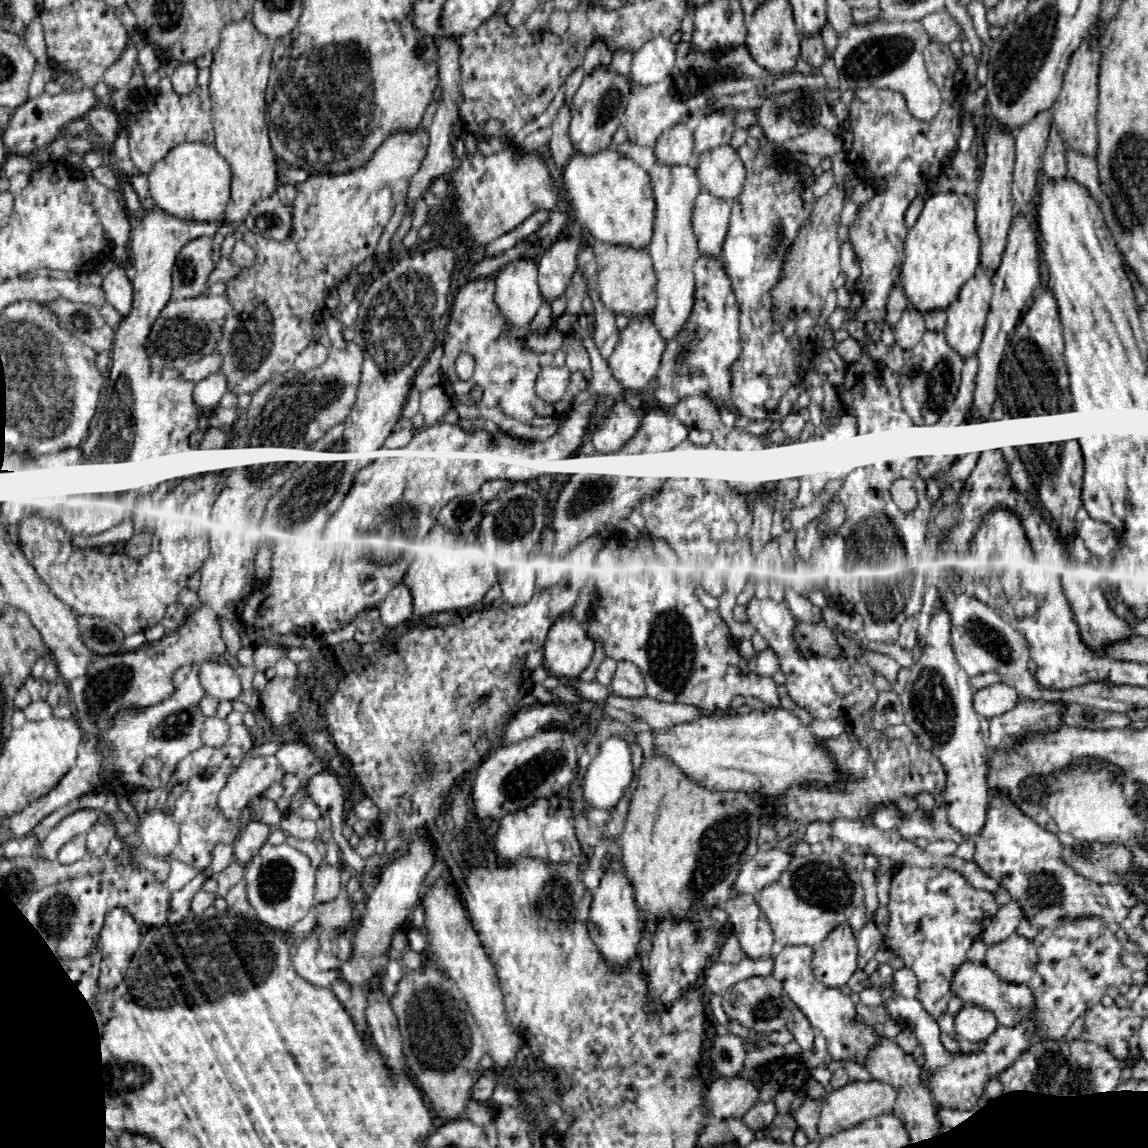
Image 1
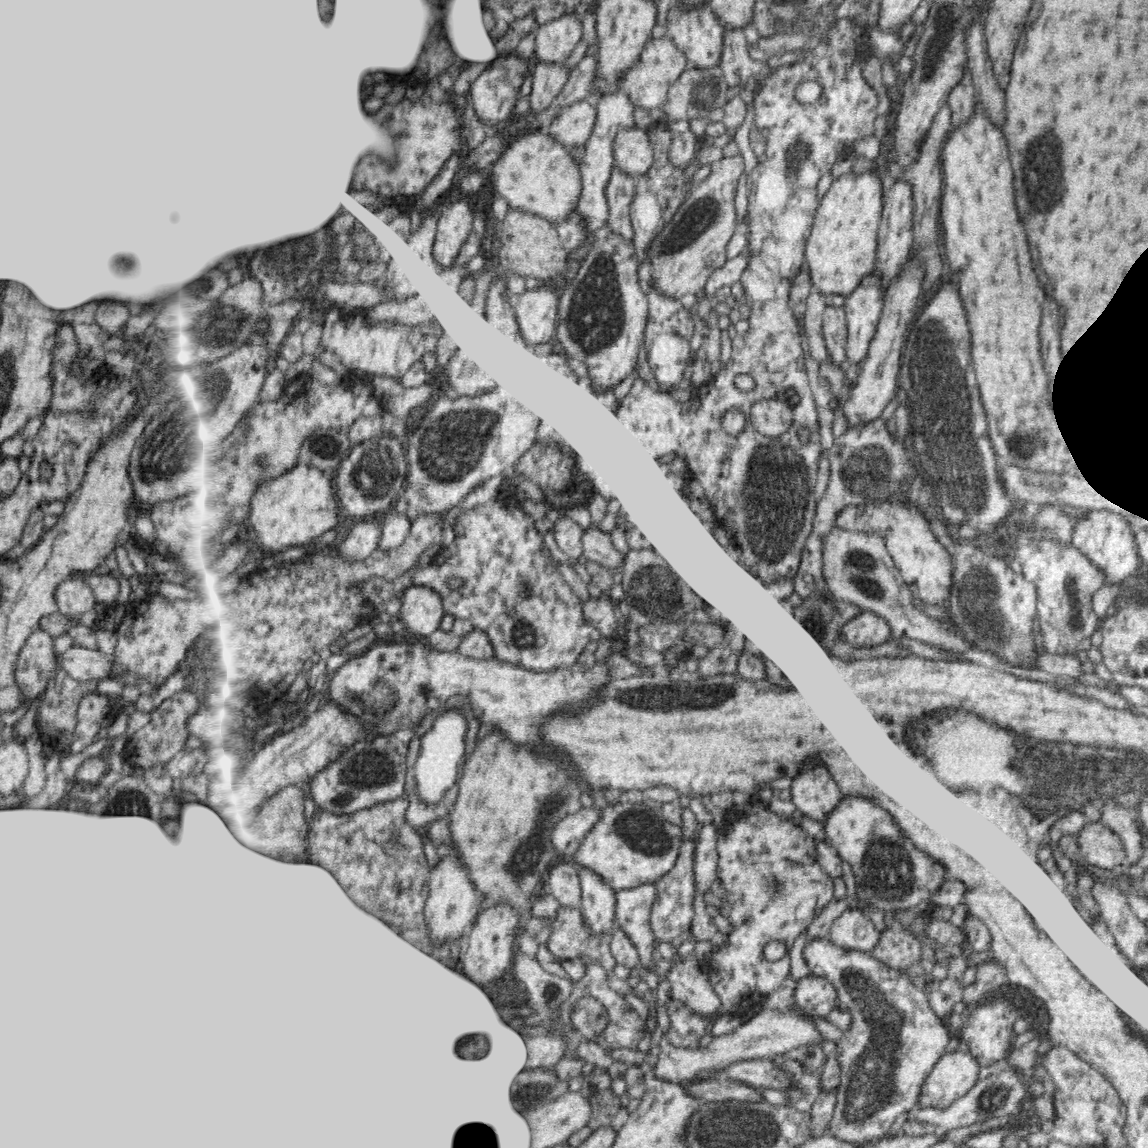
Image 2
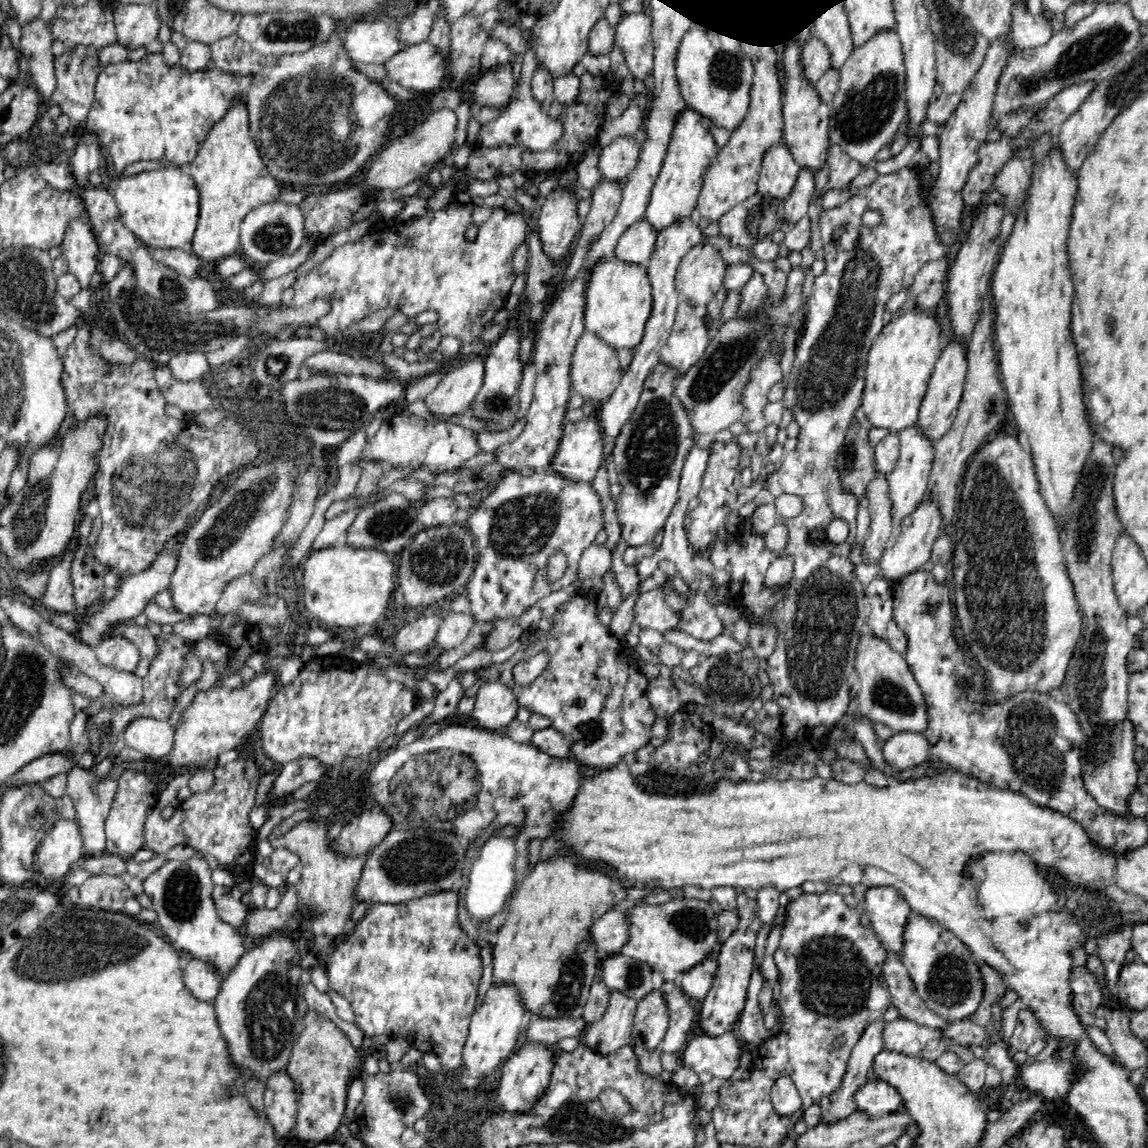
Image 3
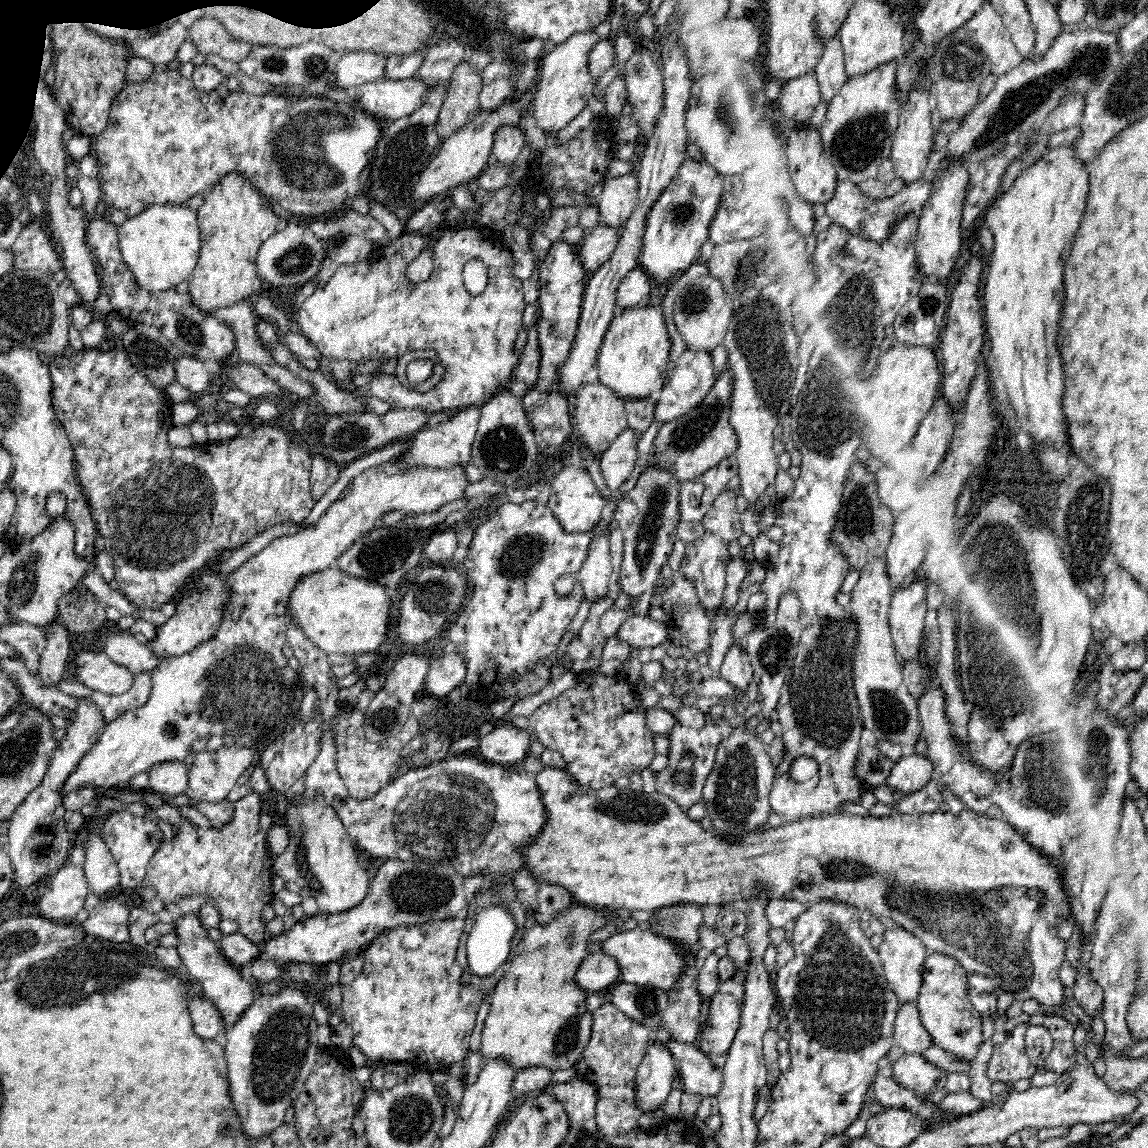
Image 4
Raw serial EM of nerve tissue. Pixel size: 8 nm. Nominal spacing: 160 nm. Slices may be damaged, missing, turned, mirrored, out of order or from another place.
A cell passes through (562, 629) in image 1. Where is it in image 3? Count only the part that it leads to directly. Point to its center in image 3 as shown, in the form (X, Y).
(495, 707)

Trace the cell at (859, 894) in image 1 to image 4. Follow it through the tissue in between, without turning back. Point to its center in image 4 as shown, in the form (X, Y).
(644, 958)

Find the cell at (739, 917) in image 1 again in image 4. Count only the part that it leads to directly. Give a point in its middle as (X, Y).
(655, 1073)

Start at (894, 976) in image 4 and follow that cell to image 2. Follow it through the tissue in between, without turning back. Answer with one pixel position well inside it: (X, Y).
(815, 793)

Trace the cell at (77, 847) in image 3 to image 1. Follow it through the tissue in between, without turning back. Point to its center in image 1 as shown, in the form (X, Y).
(161, 833)

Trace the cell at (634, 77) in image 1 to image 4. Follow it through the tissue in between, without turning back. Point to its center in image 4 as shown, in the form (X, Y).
(619, 200)

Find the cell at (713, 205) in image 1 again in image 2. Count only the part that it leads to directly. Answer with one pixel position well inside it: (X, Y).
(620, 192)

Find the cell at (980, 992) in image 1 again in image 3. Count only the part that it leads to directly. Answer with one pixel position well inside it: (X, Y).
(952, 1119)

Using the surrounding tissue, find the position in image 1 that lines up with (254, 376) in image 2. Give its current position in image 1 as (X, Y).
(375, 441)

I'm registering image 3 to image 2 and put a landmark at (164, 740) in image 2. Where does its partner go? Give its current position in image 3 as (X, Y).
(219, 810)

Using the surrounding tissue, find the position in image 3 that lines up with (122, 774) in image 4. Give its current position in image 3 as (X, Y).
(116, 742)

